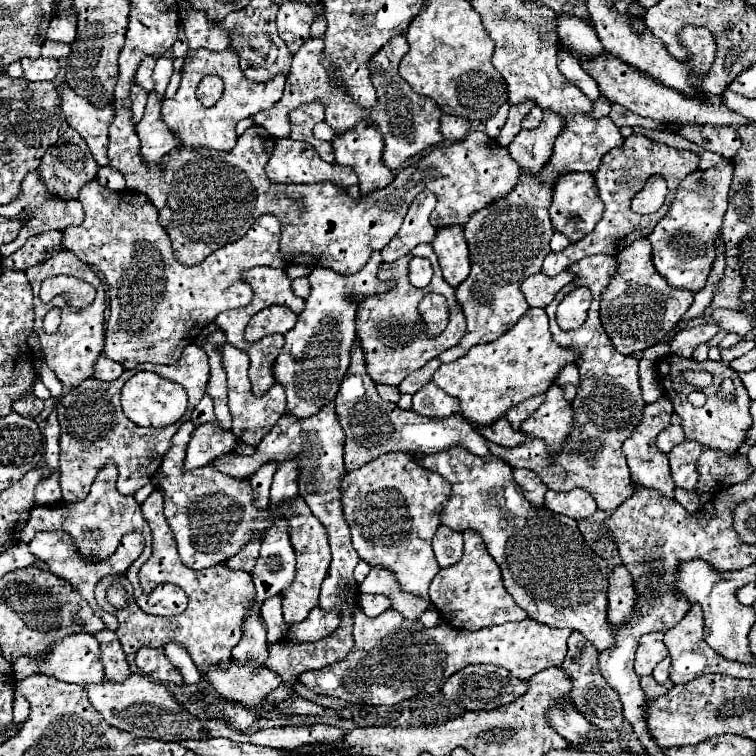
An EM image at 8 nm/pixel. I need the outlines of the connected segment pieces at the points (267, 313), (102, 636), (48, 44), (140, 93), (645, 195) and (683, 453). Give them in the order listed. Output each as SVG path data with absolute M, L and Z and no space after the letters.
M274 305L256 313L246 327L246 341L260 341L266 335L288 333L296 325L296 315L282 305Z
M104 629L104 631L96 633L96 639L102 647L102 661L104 661L106 679L116 681L116 683L126 681L132 671L130 671L130 665L128 665L124 651L120 649L120 641L118 641L116 633Z
M44 41L42 45L42 57L68 57L70 55L70 45L66 43L58 43L58 41Z
M132 85L132 91L130 91L130 99L132 99L134 123L138 123L138 121L142 119L142 113L144 113L144 105L146 105L146 99L148 99L148 91L146 91L146 89L140 89L138 85Z
M650 179L648 185L634 197L632 201L632 209L636 209L636 213L656 213L666 197L666 183L662 179Z
M688 441L682 445L676 445L668 457L670 457L670 469L672 469L672 477L674 483L678 487L684 487L688 491L694 491L694 485L698 481L698 469L696 469L696 461L700 457L704 447L700 447L696 441Z

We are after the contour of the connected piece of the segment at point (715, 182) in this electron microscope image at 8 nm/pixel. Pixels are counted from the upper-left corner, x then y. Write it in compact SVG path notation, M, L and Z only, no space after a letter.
M724 159L714 169L708 171L698 169L696 173L690 173L684 181L680 181L670 211L648 237L654 249L656 271L672 287L680 287L696 293L706 285L706 279L718 255L716 239L722 233L722 219L728 205L728 189L730 189L732 173L734 173L734 165L730 159Z

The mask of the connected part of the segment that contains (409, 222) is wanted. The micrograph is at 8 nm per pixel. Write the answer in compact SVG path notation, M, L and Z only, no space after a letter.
M422 191L414 199L398 235L382 249L382 259L386 263L400 259L402 255L412 251L420 243L432 243L434 241L436 227L432 227L428 221L434 205L436 205L436 197L432 191Z

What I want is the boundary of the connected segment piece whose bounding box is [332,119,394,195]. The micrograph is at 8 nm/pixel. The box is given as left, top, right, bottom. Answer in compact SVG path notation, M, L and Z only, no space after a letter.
M370 119L358 121L352 129L348 129L348 133L342 133L342 135L334 137L332 139L332 147L334 147L334 153L336 153L336 161L340 165L352 167L354 173L358 175L362 195L368 195L368 193L372 193L376 189L384 189L394 179L392 171L382 161L384 139L382 139L382 133L376 129L374 121L370 121Z

